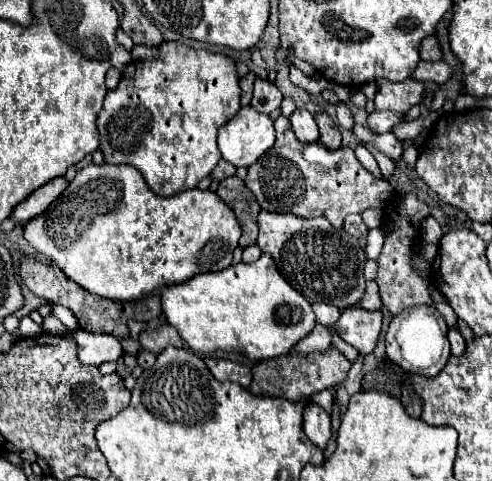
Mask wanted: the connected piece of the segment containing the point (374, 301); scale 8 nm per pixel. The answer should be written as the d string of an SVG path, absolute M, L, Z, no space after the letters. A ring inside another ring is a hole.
M368 282L366 284L364 300L358 306L366 308L366 310L380 310L382 308L382 300L380 300L380 292L378 292L378 284L376 282Z

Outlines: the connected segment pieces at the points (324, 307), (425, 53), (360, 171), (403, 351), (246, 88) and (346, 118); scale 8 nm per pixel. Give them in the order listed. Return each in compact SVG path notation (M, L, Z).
M314 304L314 312L316 312L318 324L324 324L324 326L334 324L340 316L340 310L336 306L330 306L330 304Z
M428 36L422 40L422 46L420 46L420 58L424 62L434 62L434 60L440 60L442 52L438 48L438 42L434 36Z
M278 116L274 128L276 144L272 152L266 152L256 164L252 164L244 180L262 210L294 214L300 218L324 216L336 230L340 230L344 228L344 218L348 214L362 214L368 208L384 208L394 196L394 188L384 178L372 176L358 162L352 148L338 148L332 152L324 148L322 142L302 144L296 140L286 116Z
M416 306L396 314L386 332L388 358L410 374L436 376L450 358L450 342L444 329L449 329L446 320L432 306Z
M250 72L244 78L240 78L240 88L242 88L242 106L248 106L252 100L252 84L254 84L256 76Z
M338 104L336 106L336 122L342 128L346 128L346 130L352 132L352 128L354 128L354 116L352 116L352 112L350 112L350 108L346 104Z

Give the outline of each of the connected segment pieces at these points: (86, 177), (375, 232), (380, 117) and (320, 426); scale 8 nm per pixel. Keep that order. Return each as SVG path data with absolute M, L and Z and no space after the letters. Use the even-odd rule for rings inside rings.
M90 164L84 170L80 170L76 174L76 178L70 182L70 186L64 190L64 194L58 200L54 200L44 214L40 214L40 216L36 216L36 218L32 218L30 222L24 224L24 240L44 260L54 262L70 280L74 280L78 286L82 286L90 294L96 294L96 296L102 296L102 298L108 298L108 300L114 300L114 302L134 302L134 300L140 300L142 296L144 298L150 296L158 288L166 288L166 286L172 286L172 284L184 284L190 278L194 278L196 274L202 274L202 272L220 272L220 270L228 268L230 262L232 262L232 252L238 246L238 238L240 238L240 224L236 222L234 212L214 192L192 188L192 190L180 192L176 196L162 198L162 196L156 196L156 194L152 194L148 190L142 174L136 168L132 168L132 166L110 166L110 164L102 164L102 166Z
M372 228L368 232L368 244L366 244L366 256L368 258L378 258L380 252L382 252L382 246L384 246L384 234L380 228Z
M372 112L368 114L368 128L376 134L384 134L388 130L392 130L394 124L402 122L402 116L400 114L392 114L392 112Z
M308 404L304 410L304 432L310 442L314 442L320 450L326 450L330 440L330 416L318 406Z

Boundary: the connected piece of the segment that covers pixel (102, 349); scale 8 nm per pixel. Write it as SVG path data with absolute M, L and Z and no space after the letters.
M78 330L74 334L74 340L80 348L78 356L84 364L100 366L102 362L118 360L118 356L122 354L120 342L112 334L92 334L92 332L86 332L86 330Z

